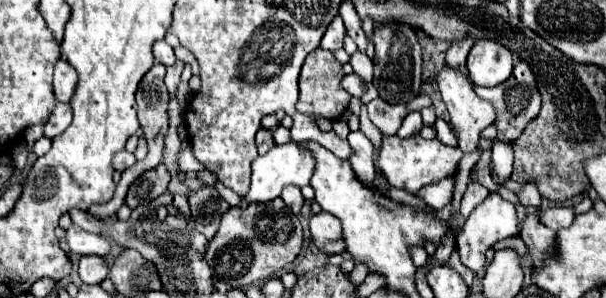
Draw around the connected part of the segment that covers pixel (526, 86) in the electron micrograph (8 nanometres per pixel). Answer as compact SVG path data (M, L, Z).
M519 57L515 59L513 73L511 73L511 77L505 83L495 85L495 87L475 87L475 93L479 97L491 101L493 107L497 109L497 119L495 119L495 127L499 131L497 137L501 141L507 141L507 143L515 141L523 133L525 125L529 121L533 121L539 115L539 111L541 111L541 95L539 95L539 89L537 89L535 73L531 71L529 63L523 61L523 59L519 59Z

